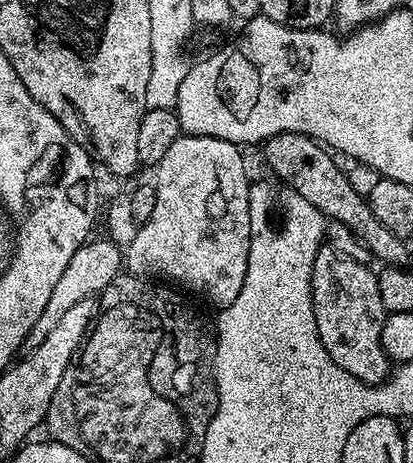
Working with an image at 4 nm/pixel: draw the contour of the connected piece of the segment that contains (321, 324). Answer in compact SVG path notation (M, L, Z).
M326 243L319 248L314 260L310 286L316 315L316 331L320 335L320 343L324 343L324 351L328 351L330 358L340 367L344 367L348 375L360 379L365 385L381 385L391 372L392 362L382 346L382 328L386 322L387 311L380 299L377 272L370 265L361 265L356 263L356 259L340 255L334 250L333 244Z

